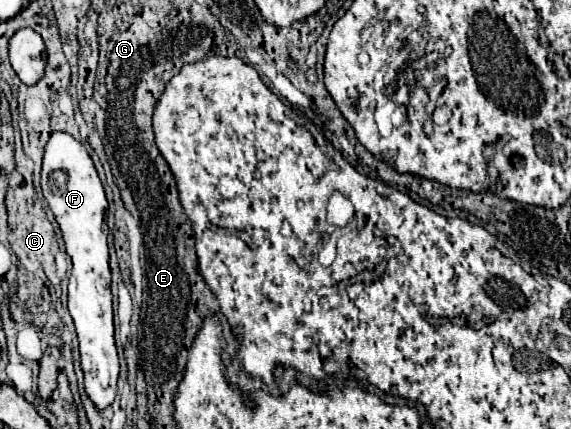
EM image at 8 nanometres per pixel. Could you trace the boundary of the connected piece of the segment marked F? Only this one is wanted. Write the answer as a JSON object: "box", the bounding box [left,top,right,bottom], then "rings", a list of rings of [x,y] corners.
{"box":[41,132,119,408],"rings":[[[53,132],[45,156],[43,156],[43,170],[41,170],[41,186],[43,196],[49,208],[55,214],[55,220],[63,232],[67,254],[73,260],[73,272],[69,278],[69,312],[75,322],[75,330],[79,336],[79,350],[81,350],[81,368],[85,372],[85,390],[89,398],[97,404],[97,408],[105,408],[113,402],[117,392],[117,378],[119,378],[119,356],[113,338],[113,294],[109,290],[111,284],[111,268],[109,268],[109,248],[107,248],[107,226],[105,226],[105,212],[107,212],[107,198],[95,164],[85,150],[85,146],[67,132]]]}

